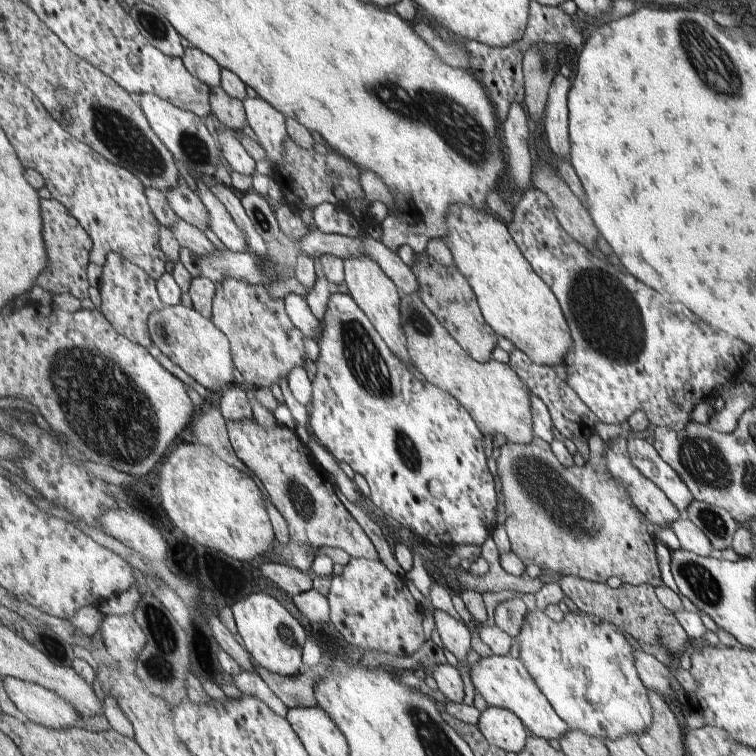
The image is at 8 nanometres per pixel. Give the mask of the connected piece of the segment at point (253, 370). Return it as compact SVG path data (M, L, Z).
M229 276L225 282L215 282L215 298L213 298L213 316L209 318L217 328L220 328L229 338L233 348L233 360L235 360L238 372L244 377L245 383L252 388L270 388L272 384L279 384L281 377L288 379L293 370L301 368L307 362L305 356L305 336L302 330L297 328L289 312L284 298L272 298L269 296L267 283L252 284L240 282Z

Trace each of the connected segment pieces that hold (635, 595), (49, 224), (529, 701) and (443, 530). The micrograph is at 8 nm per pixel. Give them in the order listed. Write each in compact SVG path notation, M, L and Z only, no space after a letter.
M564 575L559 580L565 595L568 596L582 612L591 613L600 619L619 626L629 633L647 654L651 654L659 660L663 666L667 666L673 674L677 668L681 668L679 657L686 652L691 641L685 628L674 612L671 612L659 600L655 587L649 583L640 585L622 584L618 589L607 586L606 583L589 581L575 575Z
M51 197L44 200L45 242L49 248L49 270L41 274L37 286L41 286L54 295L72 294L77 298L89 298L89 280L87 280L87 266L89 266L94 242L81 222L69 212L69 209Z
M493 653L492 656L481 657L481 660L471 667L471 671L474 688L477 688L477 692L482 695L487 704L515 712L523 720L531 734L545 740L560 741L561 738L565 738L565 734L572 731L568 722L565 722L565 719L557 714L552 702L545 696L541 687L537 686L535 678L520 656L515 659L510 655L497 656Z
M334 291L327 304L327 314L323 319L325 324L325 338L319 345L320 357L316 360L316 377L313 384L313 402L308 408L308 428L318 437L327 450L339 460L348 464L350 468L363 476L371 490L372 502L384 513L393 517L400 525L411 529L422 542L427 541L435 547L446 545L459 546L461 544L479 544L489 538L495 526L497 526L497 508L499 508L499 492L497 484L493 480L493 474L487 466L487 454L485 454L485 444L483 443L483 432L477 426L476 419L472 414L455 398L449 391L441 390L432 382L421 380L415 376L404 362L389 348L385 339L377 332L373 326L372 319L367 318L364 310L361 310L356 299L350 293L344 294Z

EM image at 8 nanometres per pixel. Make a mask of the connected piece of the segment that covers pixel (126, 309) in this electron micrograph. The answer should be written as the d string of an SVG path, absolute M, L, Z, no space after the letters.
M113 253L109 254L107 264L102 267L97 289L102 299L100 310L109 319L109 322L112 322L112 325L129 340L141 343L145 348L153 346L149 318L152 317L155 310L161 310L166 305L161 300L155 278L137 266L137 263Z

